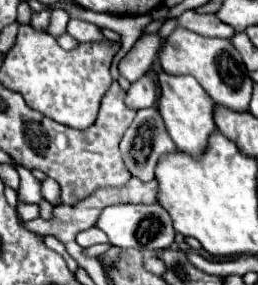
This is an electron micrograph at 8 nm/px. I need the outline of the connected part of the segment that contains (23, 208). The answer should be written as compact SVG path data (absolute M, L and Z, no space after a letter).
M17 204L17 208L19 208L19 216L21 216L25 222L39 216L39 206L37 206L37 204Z

